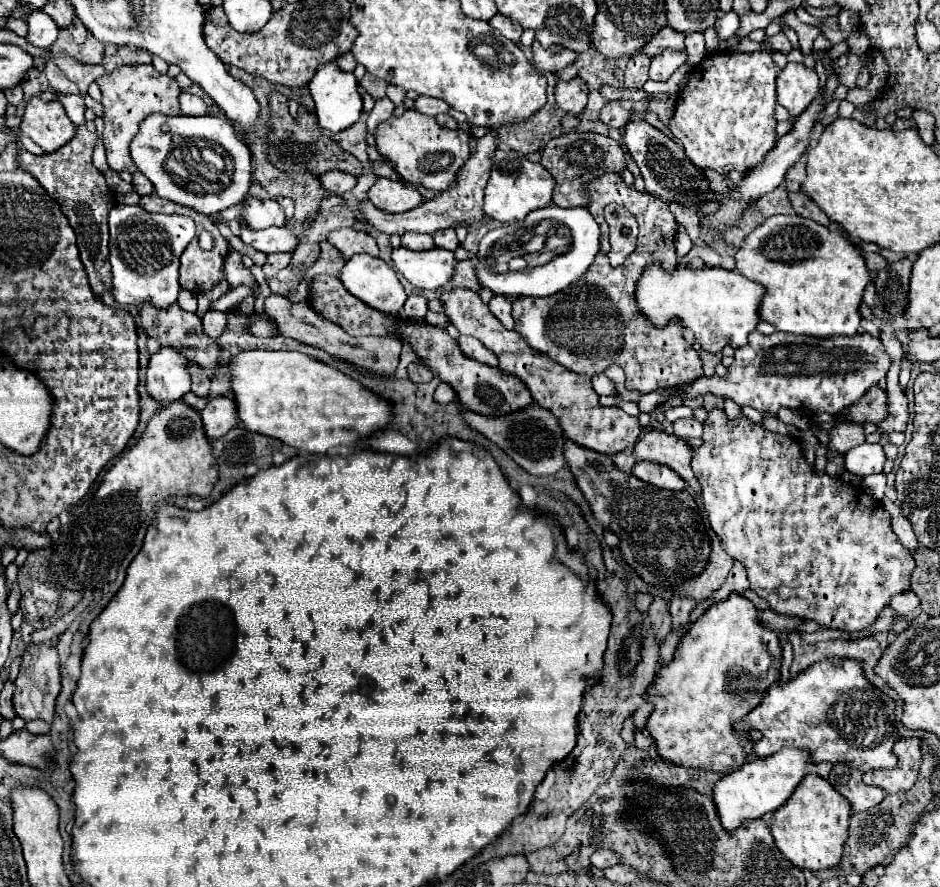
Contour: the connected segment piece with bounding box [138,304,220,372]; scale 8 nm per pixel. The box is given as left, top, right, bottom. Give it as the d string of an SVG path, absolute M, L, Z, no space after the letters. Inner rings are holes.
M172 304L168 310L158 310L154 306L140 306L138 310L140 316L140 324L142 330L146 332L148 338L156 338L160 346L172 346L174 350L178 350L180 354L184 354L184 358L190 364L198 364L202 368L206 368L208 372L218 370L218 356L220 356L220 348L214 344L216 340L212 340L210 336L204 334L202 330L202 320L198 318L198 314L192 312L184 312L178 308L178 304Z

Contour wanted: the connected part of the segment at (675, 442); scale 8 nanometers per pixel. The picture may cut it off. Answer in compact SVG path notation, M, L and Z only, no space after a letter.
M658 430L644 434L634 448L634 456L670 466L684 482L690 484L690 488L696 494L700 494L700 484L690 468L692 454L694 454L694 448L686 440L680 440L674 434L666 434Z

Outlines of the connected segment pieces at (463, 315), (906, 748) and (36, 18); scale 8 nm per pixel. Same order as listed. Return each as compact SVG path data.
M446 288L440 294L440 302L444 304L442 314L446 314L446 318L458 328L460 334L474 336L488 350L492 350L500 360L498 368L506 374L520 378L528 386L534 402L548 408L558 418L560 426L564 428L564 436L568 440L576 442L582 448L600 452L600 454L628 452L636 444L636 440L642 432L638 418L628 416L626 412L622 412L616 406L610 406L610 408L600 406L598 394L592 390L588 376L576 374L576 372L560 366L552 358L532 350L524 342L524 338L520 338L520 334L516 330L506 330L492 316L488 306L480 300L480 296L476 292L466 290L466 288Z
M918 738L898 740L892 750L898 756L898 766L892 770L866 772L862 780L870 786L880 786L886 792L910 790L918 778L918 768L920 768L920 760L922 760L920 740Z
M34 10L28 16L28 34L26 34L28 44L38 48L50 48L56 42L56 36L58 26L52 22L52 18L48 18L48 14L44 14L42 10Z

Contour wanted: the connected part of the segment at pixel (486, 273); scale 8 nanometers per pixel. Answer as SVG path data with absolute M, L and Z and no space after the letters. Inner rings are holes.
M550 204L546 208L540 208L540 210L534 210L528 214L528 218L524 218L522 222L516 222L516 224L506 224L502 228L496 228L496 230L490 230L480 242L478 242L478 254L476 254L476 276L478 276L478 282L480 282L480 288L486 288L490 290L492 294L496 296L550 296L550 294L556 294L564 288L568 288L574 280L582 278L584 272L588 270L588 266L592 264L594 256L598 254L598 244L600 244L600 228L596 224L596 220L592 218L592 214L586 210L586 208L560 208L556 204ZM542 220L552 220L560 226L566 226L570 230L570 234L574 234L574 248L570 244L570 250L562 256L556 256L552 262L544 264L544 266L538 266L538 268L526 268L522 272L506 272L506 274L496 274L492 270L488 270L486 266L486 258L490 256L492 252L492 244L496 244L502 236L508 236L512 232L516 232L520 228L520 224L528 224L528 228L534 228L536 224L540 224Z

